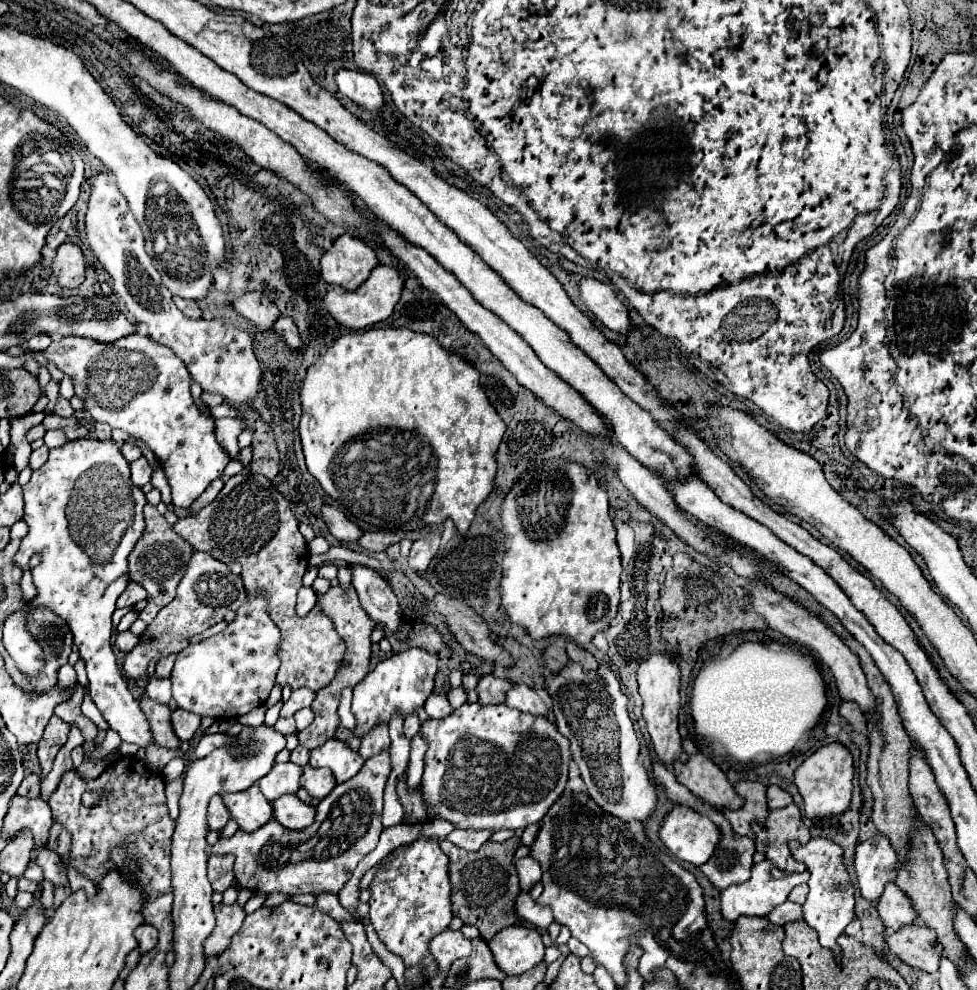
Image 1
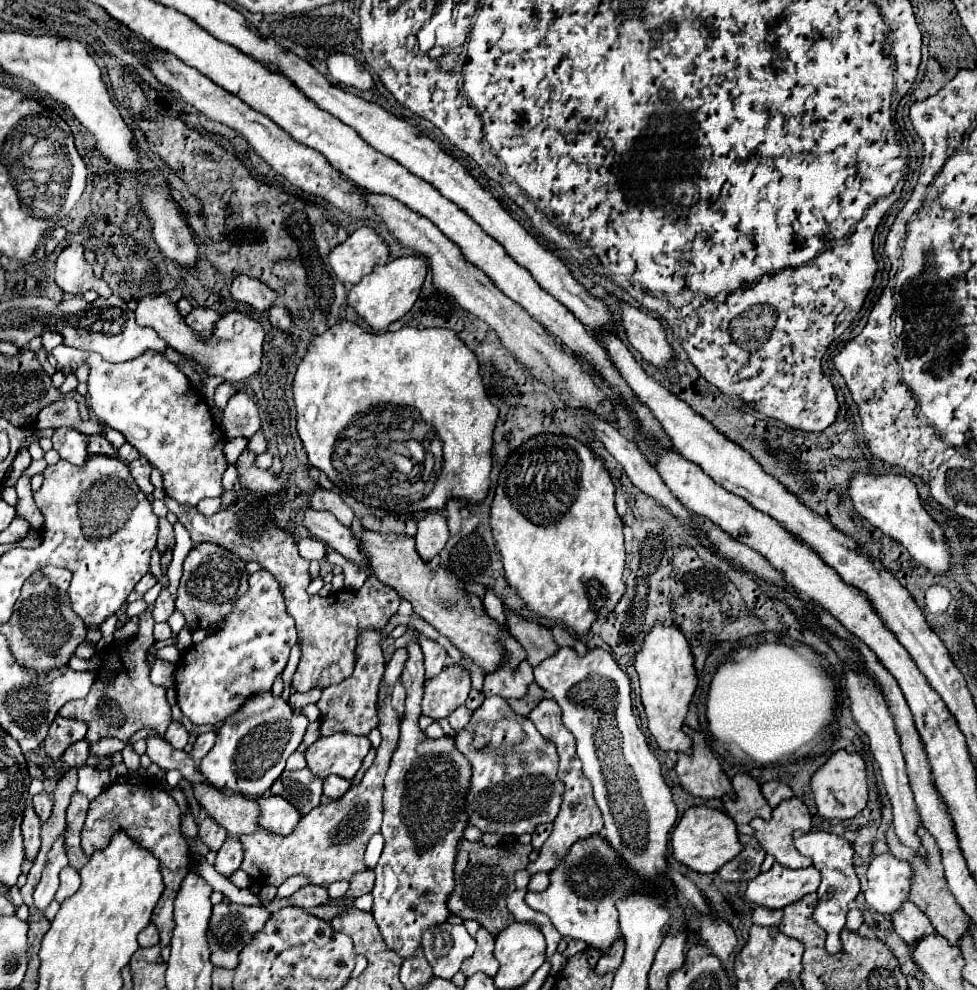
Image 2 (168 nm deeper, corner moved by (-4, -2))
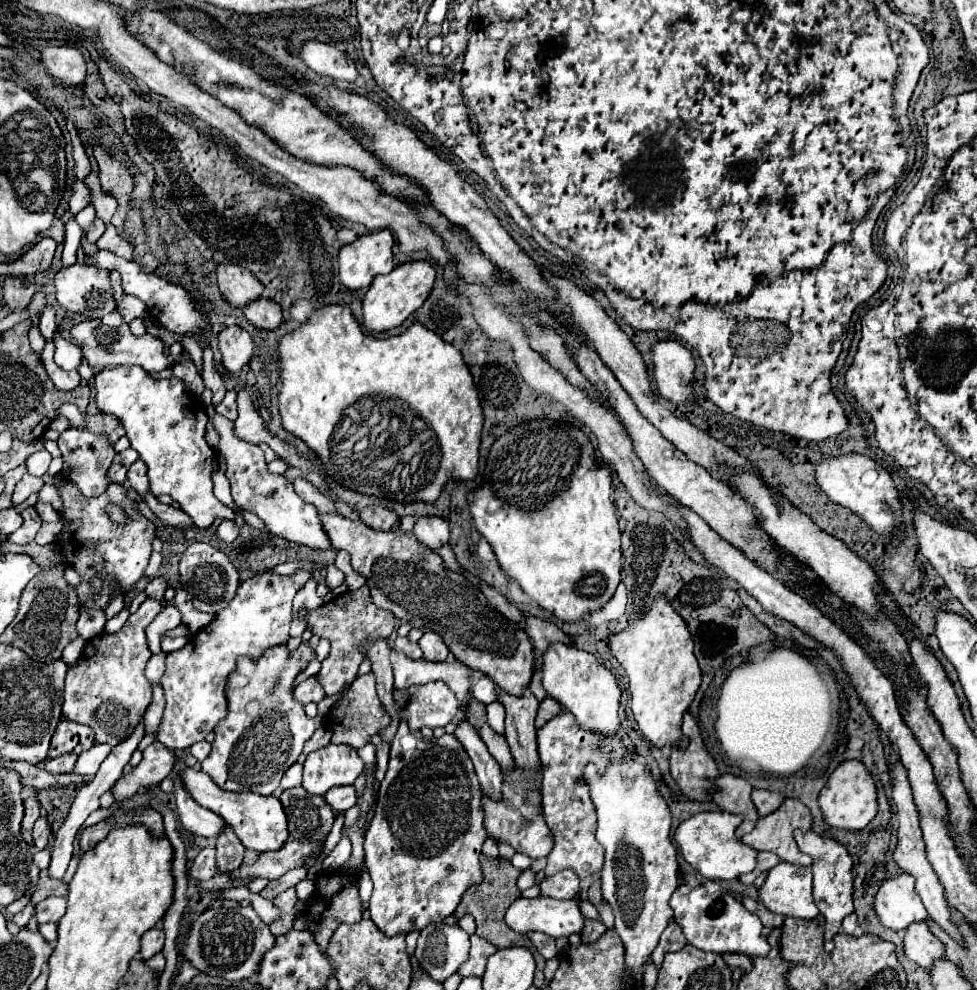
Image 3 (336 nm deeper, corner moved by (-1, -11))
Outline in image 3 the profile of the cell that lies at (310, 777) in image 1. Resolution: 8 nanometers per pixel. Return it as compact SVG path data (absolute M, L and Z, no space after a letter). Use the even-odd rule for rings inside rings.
M335 786L333 790L329 790L329 792L325 794L325 800L329 802L329 806L331 806L333 810L345 812L345 810L349 810L349 808L355 804L355 800L357 800L355 788L353 788L353 786Z

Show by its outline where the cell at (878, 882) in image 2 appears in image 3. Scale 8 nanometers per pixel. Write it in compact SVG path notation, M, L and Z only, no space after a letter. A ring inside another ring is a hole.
M905 872L887 876L881 882L875 894L873 910L891 930L905 930L909 924L921 922L927 916L927 910L915 890L913 876Z

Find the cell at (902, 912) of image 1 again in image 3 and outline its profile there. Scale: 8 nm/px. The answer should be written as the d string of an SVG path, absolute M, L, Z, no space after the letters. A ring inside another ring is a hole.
M915 922L913 926L909 926L905 930L903 944L905 944L905 956L925 970L933 966L935 958L945 956L945 946L929 932L925 922Z

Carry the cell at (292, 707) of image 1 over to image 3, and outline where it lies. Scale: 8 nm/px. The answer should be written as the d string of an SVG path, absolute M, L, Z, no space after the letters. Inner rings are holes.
M307 678L305 682L301 682L297 688L295 688L295 694L297 702L301 702L303 706L309 704L309 702L315 702L319 704L323 698L325 698L325 692L321 688L321 684L315 680L315 678Z

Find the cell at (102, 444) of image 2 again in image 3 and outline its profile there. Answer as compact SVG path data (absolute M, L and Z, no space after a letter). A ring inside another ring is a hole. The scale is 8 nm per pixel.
M111 464L109 466L109 478L111 478L111 482L117 482L117 484L123 484L125 480L127 480L127 468L125 466L121 466L121 464Z

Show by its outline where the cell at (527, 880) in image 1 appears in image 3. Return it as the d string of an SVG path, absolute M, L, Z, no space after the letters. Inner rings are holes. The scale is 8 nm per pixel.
M561 712L537 730L537 746L543 764L543 814L547 826L553 830L555 836L555 846L547 856L545 876L553 876L569 868L575 870L579 878L587 878L589 874L601 870L603 848L595 840L597 818L595 818L595 806L589 798L589 788L581 780L583 766L589 760L605 764L609 752L619 756L629 744L621 742L621 738L617 742L617 738L611 740L607 736L601 738L599 734L591 734L579 728L569 712Z

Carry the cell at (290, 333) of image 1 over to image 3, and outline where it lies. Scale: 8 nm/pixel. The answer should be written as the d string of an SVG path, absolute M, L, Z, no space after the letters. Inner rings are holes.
M259 298L251 302L247 308L243 308L243 312L245 318L261 330L277 330L283 324L281 306L277 306L277 302L267 298Z

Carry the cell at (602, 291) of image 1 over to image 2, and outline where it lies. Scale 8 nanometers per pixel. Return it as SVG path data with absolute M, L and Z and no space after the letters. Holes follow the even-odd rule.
M622 305L622 325L628 333L628 339L634 349L638 349L650 365L656 369L666 369L674 357L674 349L666 339L662 323L646 311L640 311L632 305Z

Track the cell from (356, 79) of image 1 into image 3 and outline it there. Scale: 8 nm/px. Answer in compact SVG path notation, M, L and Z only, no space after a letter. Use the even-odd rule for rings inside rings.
M309 40L303 50L301 50L303 62L315 70L319 76L331 78L335 82L349 82L353 84L357 80L357 68L355 64L337 48L317 42L317 40Z

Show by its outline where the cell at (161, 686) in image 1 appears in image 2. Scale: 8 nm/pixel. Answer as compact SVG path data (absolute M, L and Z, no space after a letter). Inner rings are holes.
M156 657L152 663L152 669L150 669L150 681L154 685L172 687L174 685L174 669L176 669L174 663L168 663L168 661L162 661Z

